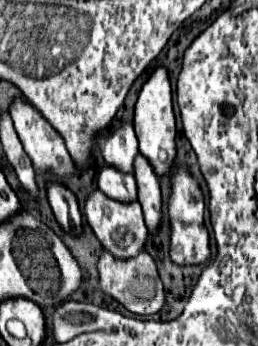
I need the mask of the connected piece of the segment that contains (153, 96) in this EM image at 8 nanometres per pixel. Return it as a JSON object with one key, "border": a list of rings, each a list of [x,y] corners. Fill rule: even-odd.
{"border":[[[158,67],[150,79],[144,83],[138,103],[136,103],[136,117],[134,117],[136,137],[140,141],[140,153],[148,159],[152,169],[158,177],[170,173],[174,159],[176,159],[176,121],[172,111],[172,89],[168,81],[168,73],[164,67]]]}

